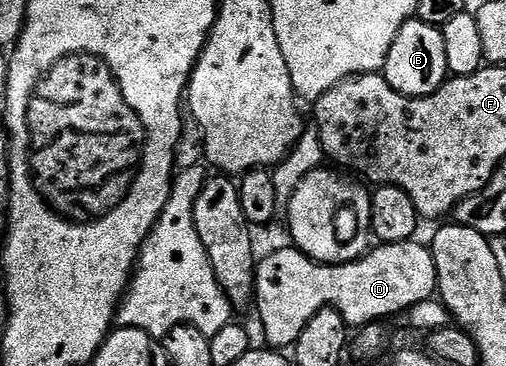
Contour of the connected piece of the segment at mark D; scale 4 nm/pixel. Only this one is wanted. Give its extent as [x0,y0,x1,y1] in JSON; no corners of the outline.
[255,240,437,346]

